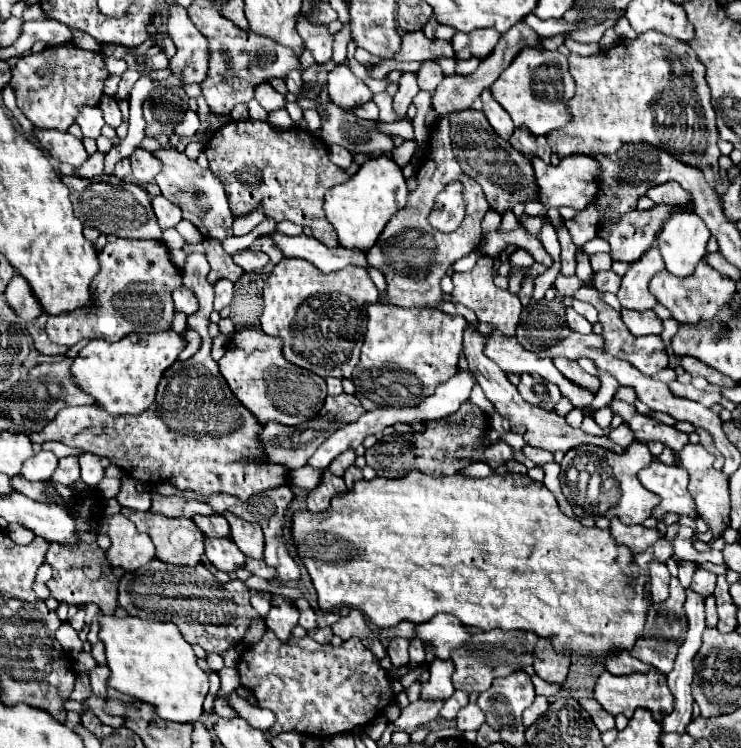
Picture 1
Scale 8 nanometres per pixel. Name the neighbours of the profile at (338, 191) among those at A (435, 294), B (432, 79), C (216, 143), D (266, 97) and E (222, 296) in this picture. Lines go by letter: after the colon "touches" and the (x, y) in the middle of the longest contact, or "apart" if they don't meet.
A: touches (389, 221)
B: apart
C: touches (324, 212)
D: apart
E: apart

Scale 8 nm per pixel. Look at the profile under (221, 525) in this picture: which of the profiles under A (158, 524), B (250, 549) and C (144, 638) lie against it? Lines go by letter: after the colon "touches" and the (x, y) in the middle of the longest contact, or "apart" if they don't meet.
A: touches (197, 527)
B: touches (228, 524)
C: apart

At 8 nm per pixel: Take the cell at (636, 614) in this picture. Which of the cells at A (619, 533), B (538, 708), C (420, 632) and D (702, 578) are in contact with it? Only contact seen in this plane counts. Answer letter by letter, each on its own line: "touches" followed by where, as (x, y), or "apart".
A: touches (617, 541)
B: apart
C: touches (449, 614)
D: apart

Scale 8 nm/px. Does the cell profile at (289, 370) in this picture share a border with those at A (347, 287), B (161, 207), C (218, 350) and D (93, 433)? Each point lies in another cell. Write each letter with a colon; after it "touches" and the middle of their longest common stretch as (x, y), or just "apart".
A: touches (286, 358)
B: apart
C: touches (225, 350)
D: touches (237, 397)

